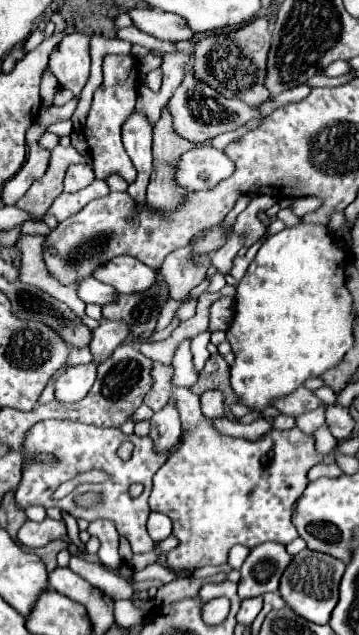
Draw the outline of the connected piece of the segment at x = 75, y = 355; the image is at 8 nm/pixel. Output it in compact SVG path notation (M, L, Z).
M89 348L85 350L71 350L69 354L69 360L65 362L65 368L71 368L71 366L79 366L79 364L89 364L93 360Z

